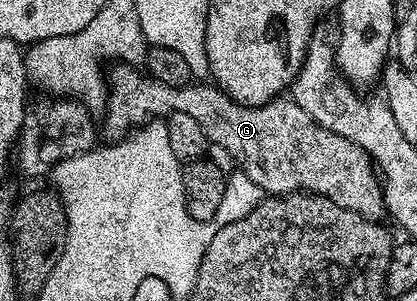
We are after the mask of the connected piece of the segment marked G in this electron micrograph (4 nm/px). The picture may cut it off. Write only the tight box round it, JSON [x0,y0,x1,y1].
[103,64,386,220]

